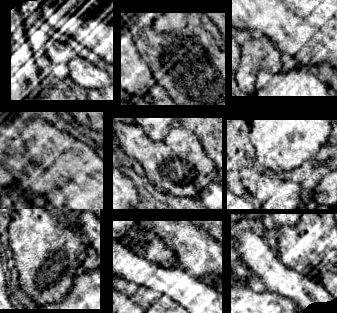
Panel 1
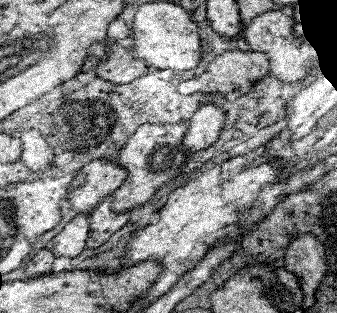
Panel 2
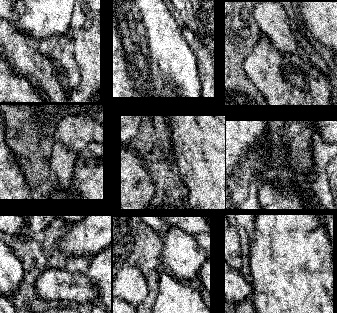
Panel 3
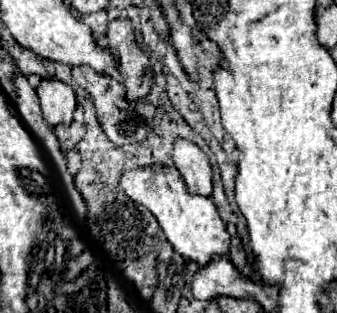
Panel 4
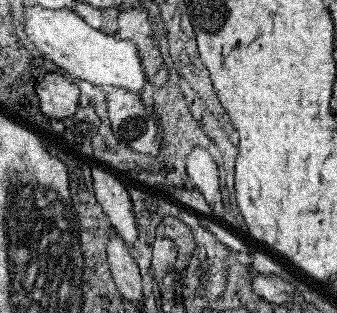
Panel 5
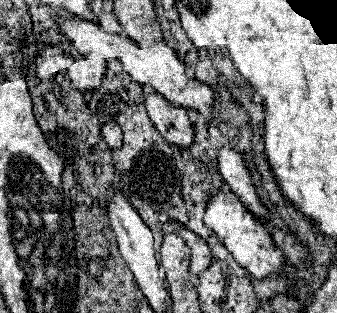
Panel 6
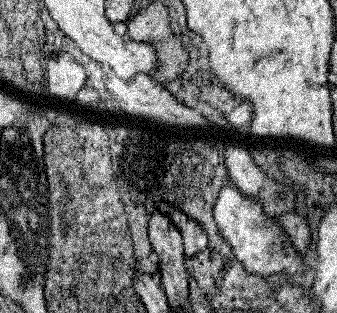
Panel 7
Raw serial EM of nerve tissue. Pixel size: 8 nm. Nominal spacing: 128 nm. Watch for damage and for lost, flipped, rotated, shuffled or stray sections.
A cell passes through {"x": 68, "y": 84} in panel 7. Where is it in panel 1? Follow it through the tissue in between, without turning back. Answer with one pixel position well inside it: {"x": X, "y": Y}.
{"x": 287, "y": 130}

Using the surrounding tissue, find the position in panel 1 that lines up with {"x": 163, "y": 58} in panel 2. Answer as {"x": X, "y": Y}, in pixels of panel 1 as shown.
{"x": 266, "y": 147}

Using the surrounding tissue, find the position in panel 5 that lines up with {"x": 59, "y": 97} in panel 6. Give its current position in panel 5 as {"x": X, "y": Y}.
{"x": 34, "y": 113}

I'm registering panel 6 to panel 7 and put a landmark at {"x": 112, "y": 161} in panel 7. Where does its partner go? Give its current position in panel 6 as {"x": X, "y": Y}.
{"x": 122, "y": 177}

